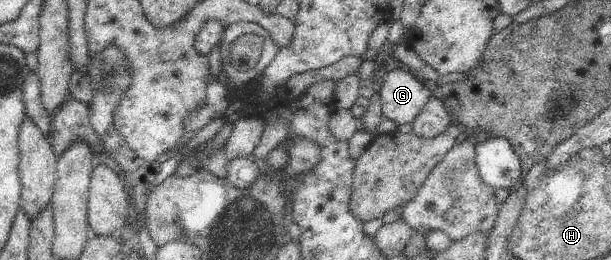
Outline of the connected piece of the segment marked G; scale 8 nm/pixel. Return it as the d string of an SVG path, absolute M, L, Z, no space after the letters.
M401 65L387 73L378 94L383 117L398 126L413 123L432 95L433 91Z

